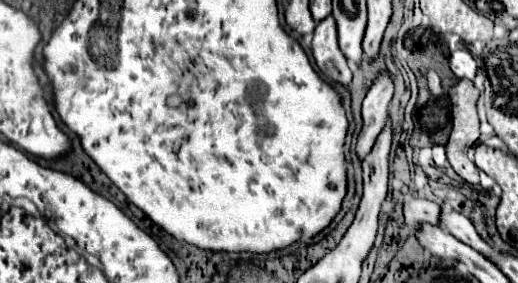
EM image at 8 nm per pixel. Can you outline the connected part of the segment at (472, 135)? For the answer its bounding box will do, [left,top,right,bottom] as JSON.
[446,79,480,185]

